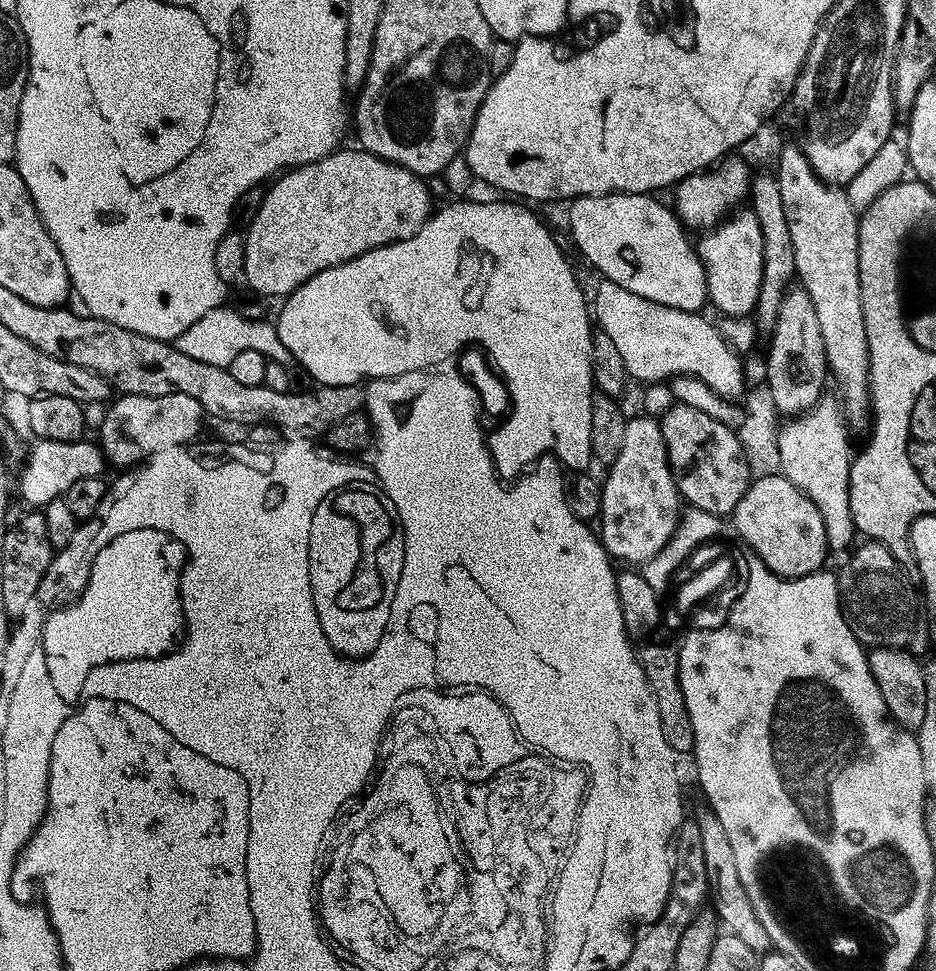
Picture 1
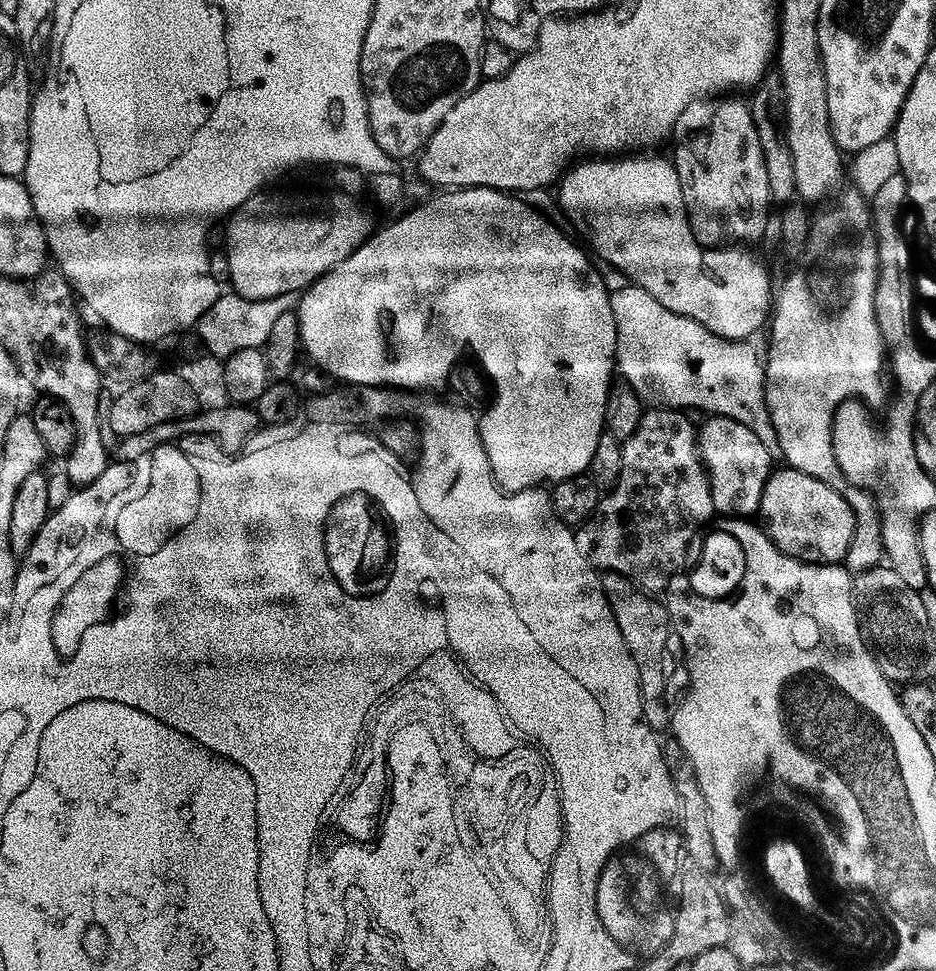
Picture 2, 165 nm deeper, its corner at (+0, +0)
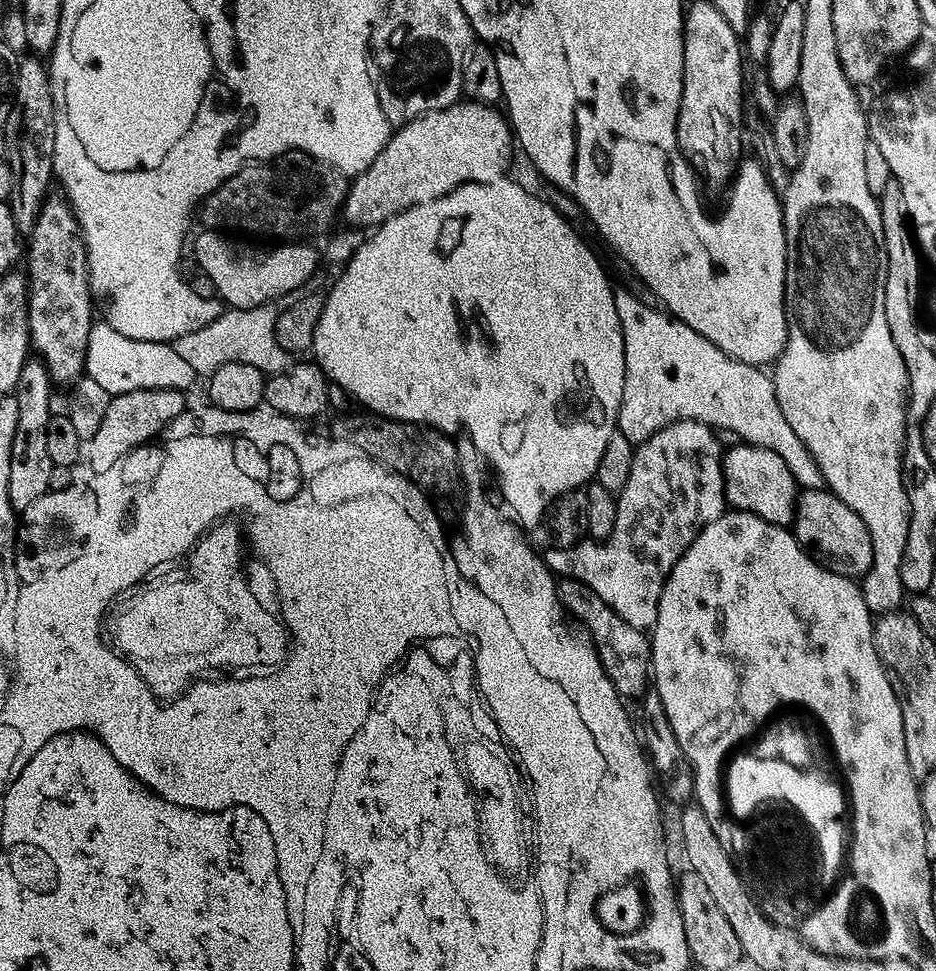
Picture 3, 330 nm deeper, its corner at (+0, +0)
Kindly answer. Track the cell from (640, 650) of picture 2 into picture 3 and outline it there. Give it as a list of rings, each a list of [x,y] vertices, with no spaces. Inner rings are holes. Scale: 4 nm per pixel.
[[[564,578],[559,581],[560,599],[567,606],[573,617],[582,621],[591,632],[608,677],[614,682],[621,697],[643,697],[650,688],[652,671],[652,641],[641,629],[619,616],[611,605],[607,604],[594,592],[578,580]]]

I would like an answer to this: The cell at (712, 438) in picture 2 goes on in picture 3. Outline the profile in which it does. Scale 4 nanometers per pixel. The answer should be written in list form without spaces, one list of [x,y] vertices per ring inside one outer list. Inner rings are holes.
[[[739,443],[729,447],[724,457],[724,499],[733,509],[749,512],[771,524],[791,525],[796,519],[796,502],[798,485],[794,474],[790,474],[790,466],[774,450],[763,448],[757,444]]]

